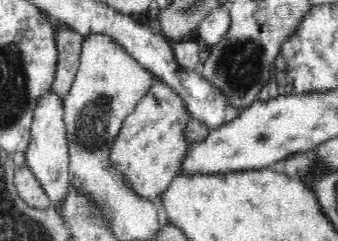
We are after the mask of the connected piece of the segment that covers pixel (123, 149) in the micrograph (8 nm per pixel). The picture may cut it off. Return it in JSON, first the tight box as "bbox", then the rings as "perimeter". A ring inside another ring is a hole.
{"bbox":[107,83,191,204],"perimeter":[[[158,83],[151,86],[135,111],[125,117],[118,136],[113,140],[107,163],[126,188],[142,200],[155,204],[168,188],[173,178],[179,176],[178,166],[186,154],[189,141],[185,139],[187,121],[191,118],[185,103],[177,97],[171,86]]]}

